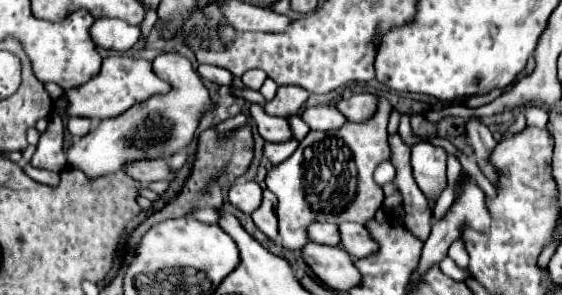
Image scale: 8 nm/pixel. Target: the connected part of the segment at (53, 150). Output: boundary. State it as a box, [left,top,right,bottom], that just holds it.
[31,113,67,171]

